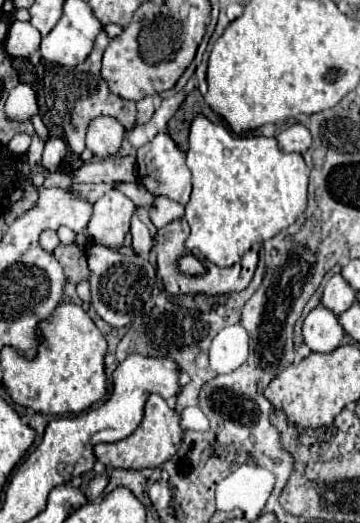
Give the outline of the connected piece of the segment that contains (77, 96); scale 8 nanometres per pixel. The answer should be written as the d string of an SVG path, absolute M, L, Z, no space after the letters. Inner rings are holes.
M101 32L95 40L93 52L87 56L87 60L83 64L77 64L73 68L57 66L45 76L45 100L47 100L47 108L51 112L51 120L57 122L59 126L63 126L65 140L77 156L85 150L87 126L97 116L117 118L125 126L127 132L131 132L135 128L135 114L137 114L135 102L123 100L123 98L111 94L107 82L103 82L103 78L101 78L101 56L103 56L107 44L109 44L109 36L105 32Z

